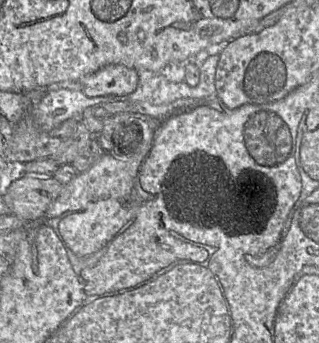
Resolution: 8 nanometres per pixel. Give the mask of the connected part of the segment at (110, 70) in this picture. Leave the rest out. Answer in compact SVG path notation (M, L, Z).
M107 65L79 80L81 91L87 97L128 97L135 91L138 73L124 65Z

